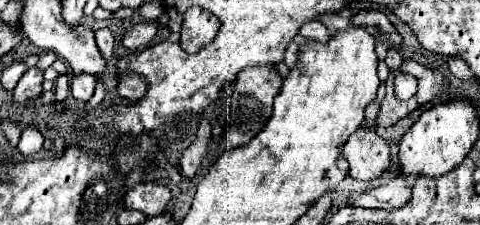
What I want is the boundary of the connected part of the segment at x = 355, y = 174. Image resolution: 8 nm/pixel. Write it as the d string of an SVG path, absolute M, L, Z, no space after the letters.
M358 129L352 133L342 155L350 165L350 177L358 181L376 179L392 165L390 147L376 131Z

